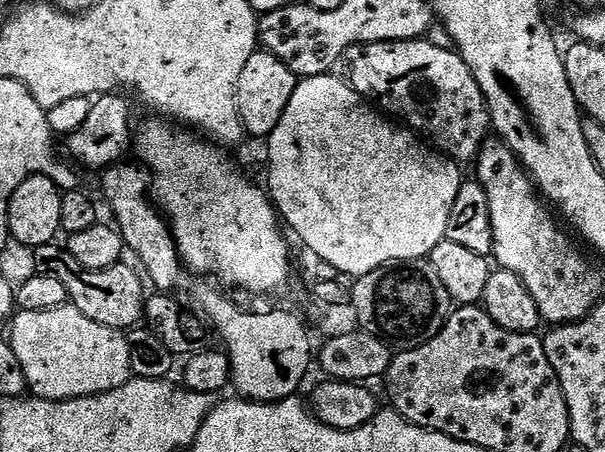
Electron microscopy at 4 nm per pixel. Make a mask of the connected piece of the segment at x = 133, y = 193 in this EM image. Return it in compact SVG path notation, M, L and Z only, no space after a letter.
M125 164L110 166L102 174L103 193L117 219L116 226L121 232L126 248L131 253L134 252L141 261L144 267L142 270L150 284L153 283L155 289L161 293L176 292L175 289L182 283L184 277L187 277L187 271L178 255L169 224L151 201L149 203L144 200L145 197L148 198L151 185L148 174L140 166Z

